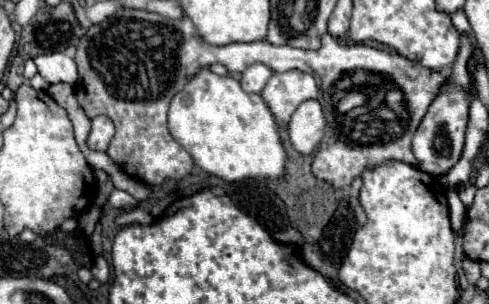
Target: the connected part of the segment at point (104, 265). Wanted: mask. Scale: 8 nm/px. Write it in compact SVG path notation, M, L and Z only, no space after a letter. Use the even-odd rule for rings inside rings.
M98 256L94 266L92 266L92 276L100 282L100 284L106 284L108 278L110 278L110 268L108 268L108 262L104 260L104 256Z

